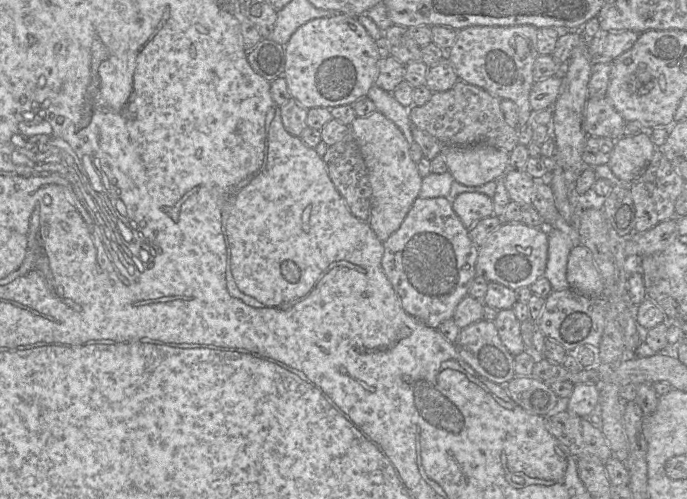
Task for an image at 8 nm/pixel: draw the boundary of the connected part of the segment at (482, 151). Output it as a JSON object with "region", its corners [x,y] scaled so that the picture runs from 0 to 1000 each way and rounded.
{"region":[[[709,289],[645,291],[640,307],[646,313],[652,343],[659,357],[677,373],[702,373],[732,355],[741,339],[741,307]]]}

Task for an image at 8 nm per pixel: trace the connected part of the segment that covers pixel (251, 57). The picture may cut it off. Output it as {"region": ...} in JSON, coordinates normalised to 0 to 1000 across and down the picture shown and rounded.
{"region":[[[380,78],[371,96],[360,106],[360,120],[370,144],[396,164],[412,152],[415,90],[393,78]]]}

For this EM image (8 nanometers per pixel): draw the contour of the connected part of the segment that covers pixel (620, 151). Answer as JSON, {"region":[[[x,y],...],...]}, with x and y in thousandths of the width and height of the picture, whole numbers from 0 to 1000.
{"region":[[[943,263],[902,275],[895,285],[886,325],[892,349],[913,367],[921,365],[948,323],[955,293]]]}

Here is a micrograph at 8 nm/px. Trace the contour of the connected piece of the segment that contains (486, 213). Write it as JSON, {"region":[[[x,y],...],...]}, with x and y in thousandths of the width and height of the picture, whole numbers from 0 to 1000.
{"region":[[[671,387],[658,401],[661,425],[680,459],[715,433],[718,415],[718,401],[700,387]]]}

